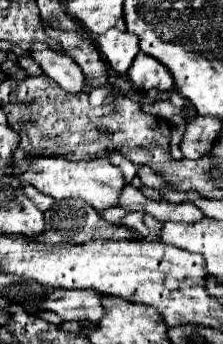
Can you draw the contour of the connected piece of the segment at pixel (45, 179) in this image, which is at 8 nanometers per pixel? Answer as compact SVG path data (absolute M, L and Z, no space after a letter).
M32 157L32 163L26 173L20 173L18 167L16 177L30 181L38 191L50 195L54 199L78 197L84 203L92 205L96 211L104 211L118 205L118 193L126 187L126 179L118 167L114 167L108 159L90 159L90 161L68 161L64 157Z

